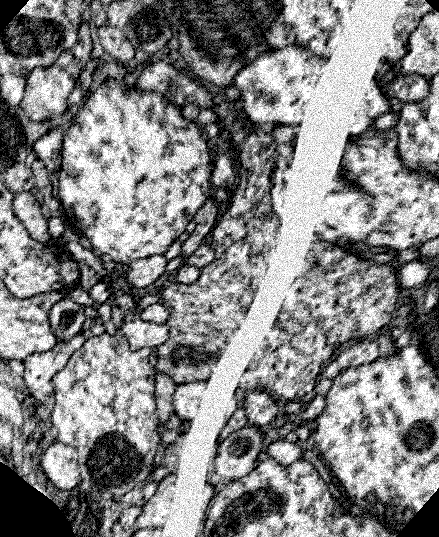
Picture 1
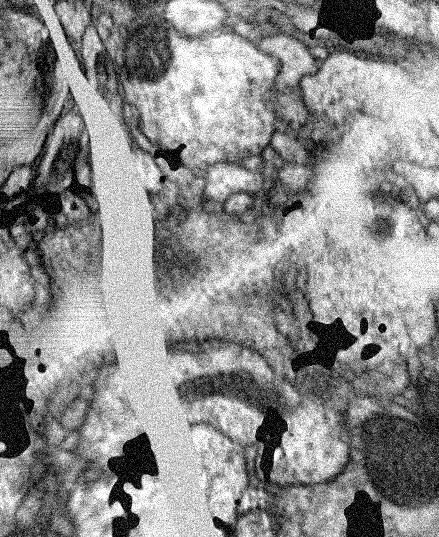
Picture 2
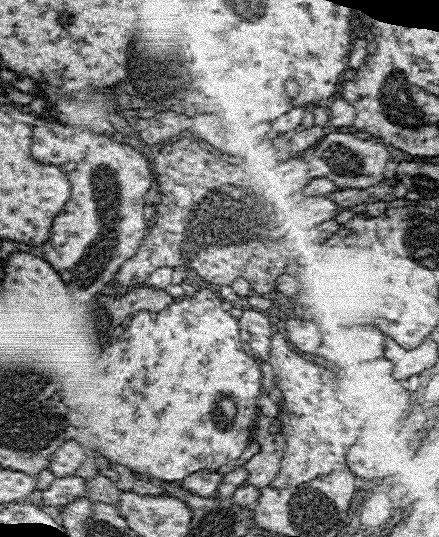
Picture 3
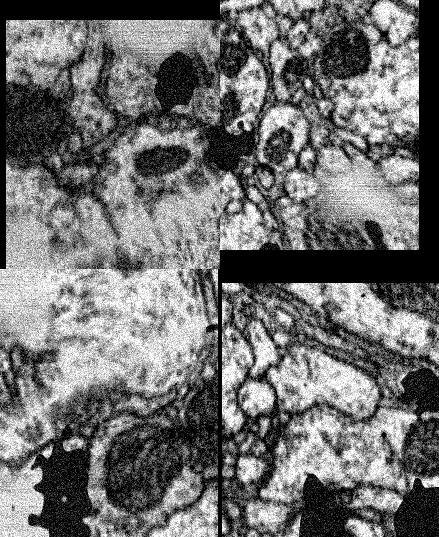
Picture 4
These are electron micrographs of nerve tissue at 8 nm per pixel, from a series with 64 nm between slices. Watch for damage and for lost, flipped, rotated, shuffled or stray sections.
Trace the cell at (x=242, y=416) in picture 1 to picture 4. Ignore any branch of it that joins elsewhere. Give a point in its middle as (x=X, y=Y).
(x=308, y=158)

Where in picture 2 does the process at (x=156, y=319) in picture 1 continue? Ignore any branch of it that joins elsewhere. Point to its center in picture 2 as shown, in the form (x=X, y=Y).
(x=238, y=203)

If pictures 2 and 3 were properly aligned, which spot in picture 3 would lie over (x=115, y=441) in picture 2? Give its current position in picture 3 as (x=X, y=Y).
(x=68, y=151)

